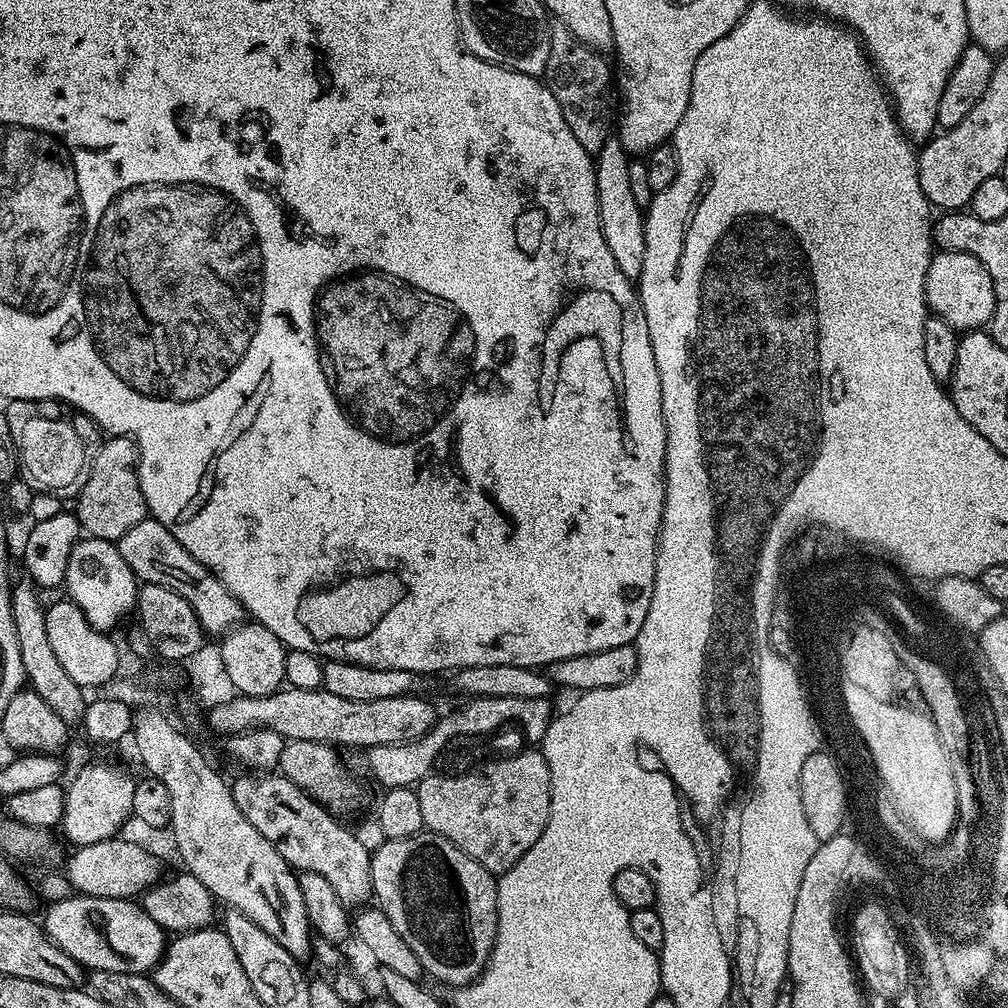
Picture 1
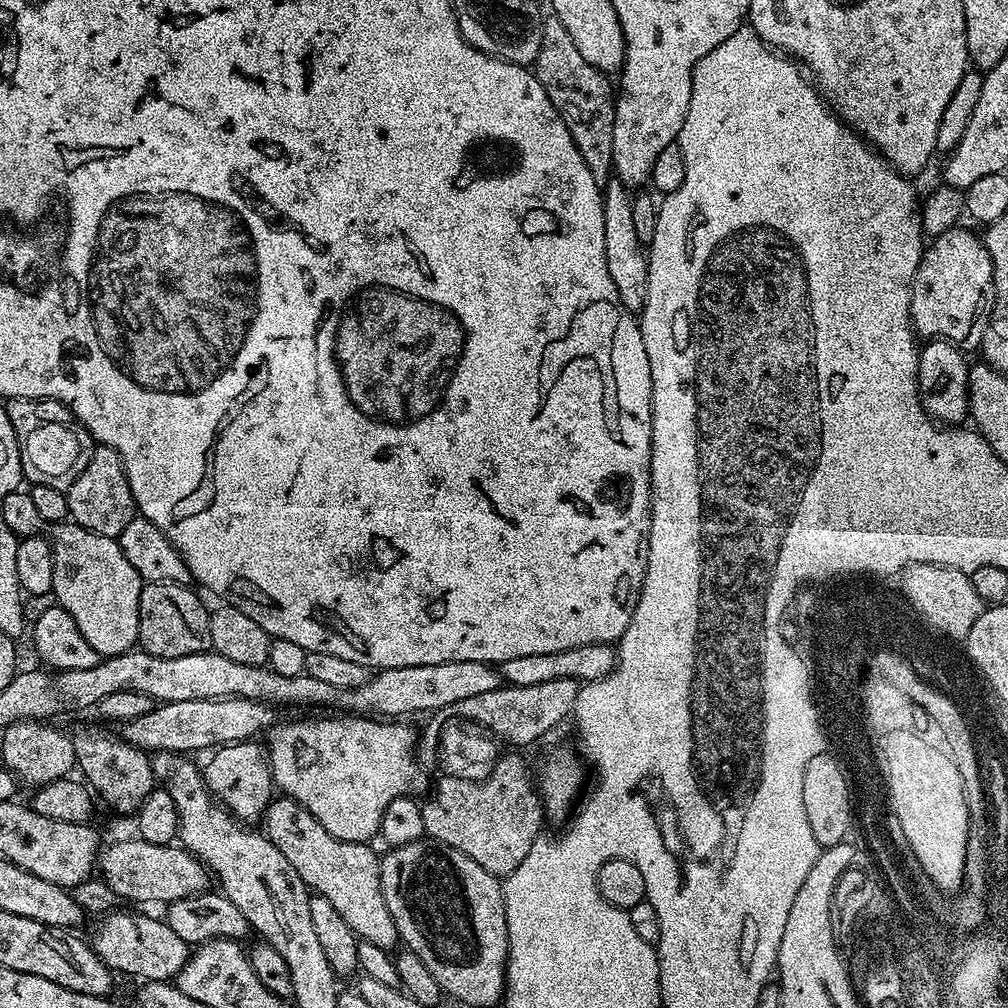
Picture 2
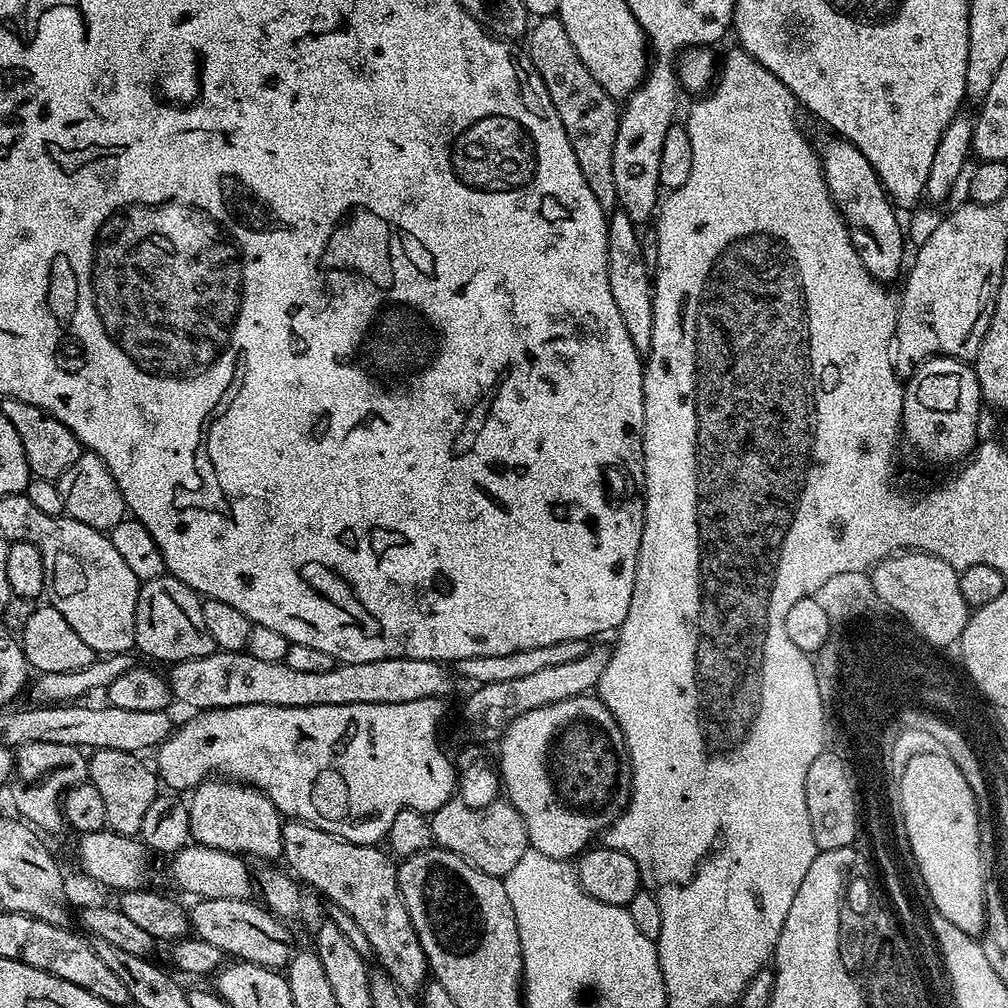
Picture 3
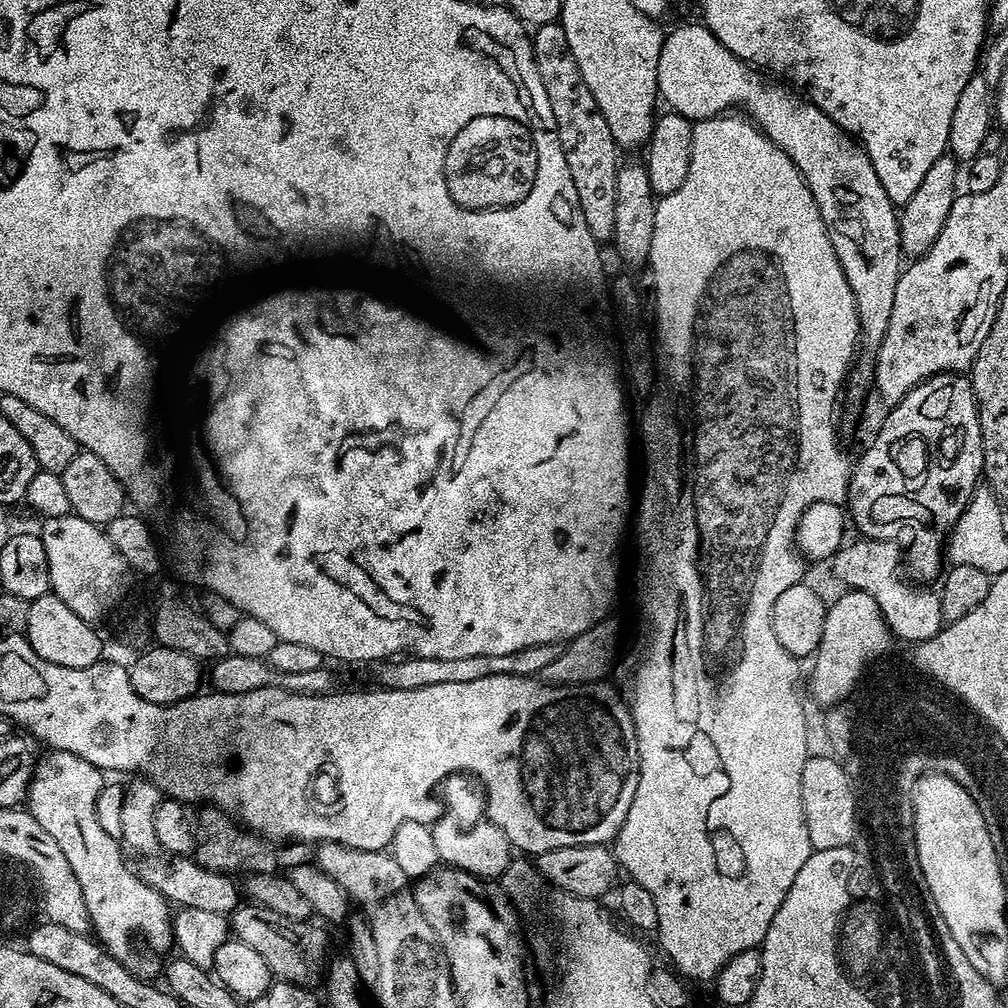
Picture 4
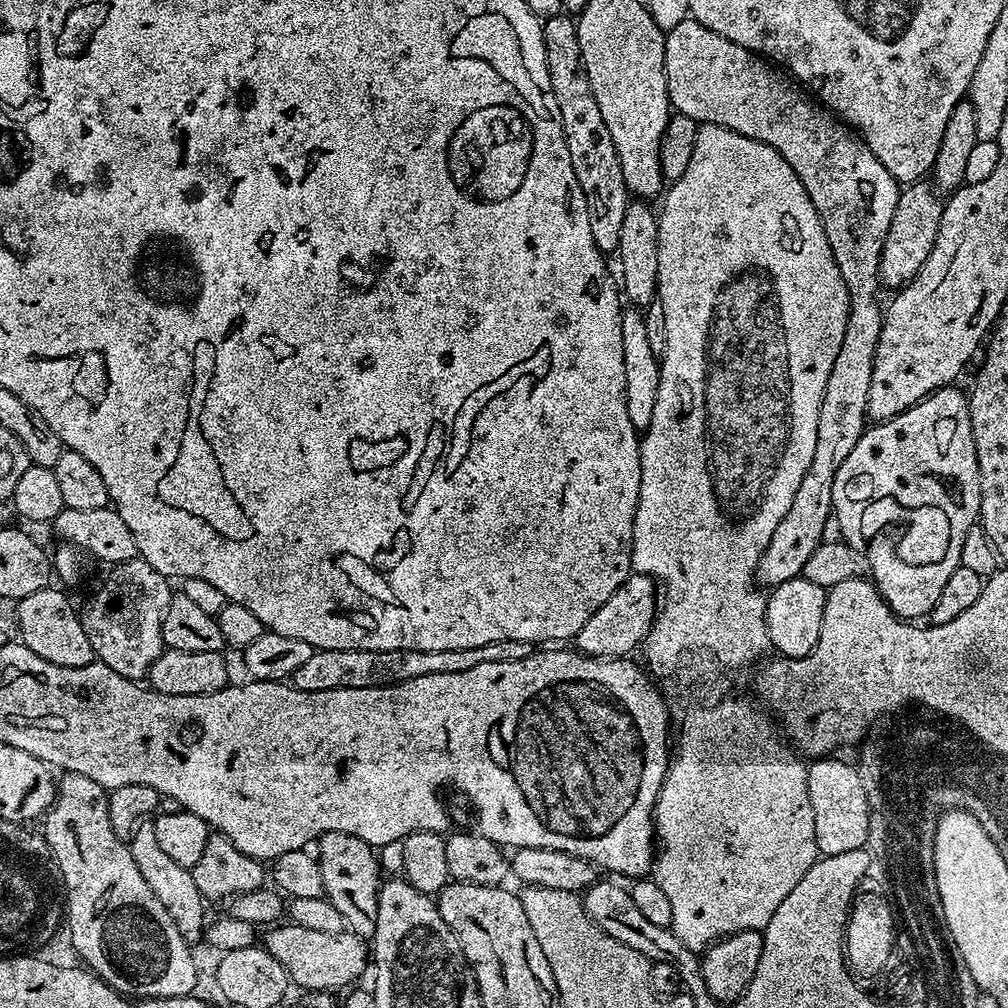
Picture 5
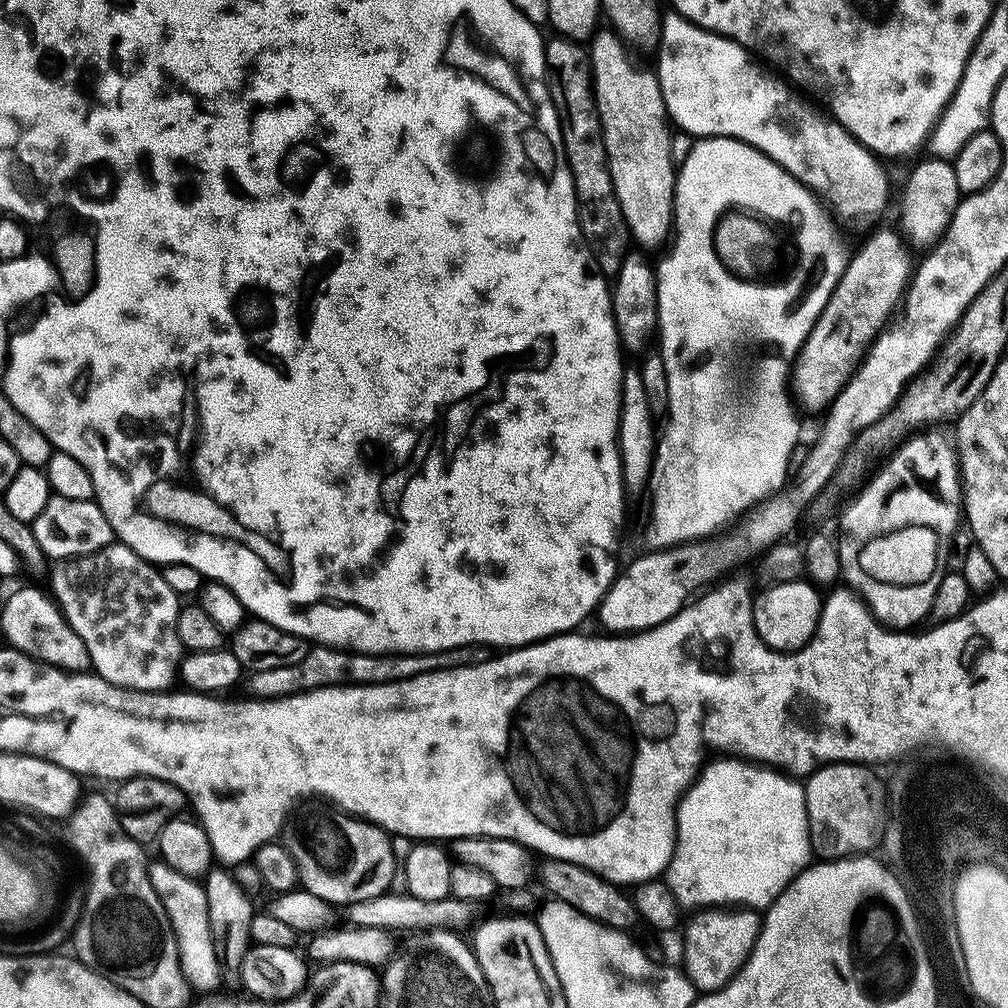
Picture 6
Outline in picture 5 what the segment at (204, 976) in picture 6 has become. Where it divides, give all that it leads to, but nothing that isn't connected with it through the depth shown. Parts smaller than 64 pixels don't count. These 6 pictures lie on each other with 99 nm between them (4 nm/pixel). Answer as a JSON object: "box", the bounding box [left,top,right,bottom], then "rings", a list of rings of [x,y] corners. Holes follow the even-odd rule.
{"box":[130,823,206,942],"rings":[[[141,823],[131,833],[130,847],[134,866],[138,866],[142,878],[146,878],[146,886],[150,886],[150,890],[154,890],[154,898],[158,898],[158,902],[162,902],[162,906],[166,906],[166,914],[170,914],[174,926],[178,926],[178,934],[182,934],[182,938],[189,942],[195,942],[199,936],[201,939],[206,932],[204,895],[198,890],[198,886],[194,886],[191,871],[178,866],[178,862],[174,862],[174,858],[168,857],[162,850],[162,846],[158,846],[158,838],[154,838],[154,823]]]}

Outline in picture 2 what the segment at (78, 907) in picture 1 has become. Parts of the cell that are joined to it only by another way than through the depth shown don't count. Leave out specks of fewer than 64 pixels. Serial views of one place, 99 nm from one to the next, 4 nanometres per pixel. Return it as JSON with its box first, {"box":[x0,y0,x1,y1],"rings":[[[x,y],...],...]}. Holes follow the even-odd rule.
{"box":[90,911,189,980],"rings":[[[113,911],[105,915],[90,943],[96,953],[106,962],[113,973],[125,972],[128,976],[140,976],[145,980],[168,980],[175,977],[180,967],[188,961],[189,945],[184,943],[163,919],[155,920],[152,916],[135,916],[132,912]]]}

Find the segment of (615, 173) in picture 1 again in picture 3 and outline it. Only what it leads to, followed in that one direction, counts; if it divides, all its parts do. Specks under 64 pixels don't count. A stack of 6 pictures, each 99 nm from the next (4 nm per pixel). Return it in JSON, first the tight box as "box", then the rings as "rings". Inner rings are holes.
{"box":[608,210,654,354],"rings":[[[619,210],[608,216],[608,277],[610,278],[610,294],[618,305],[618,314],[622,314],[622,322],[626,325],[626,334],[630,334],[630,342],[641,354],[647,354],[652,348],[654,334],[654,310],[652,309],[653,277],[648,276],[645,259],[642,258],[638,226],[631,218]]]}

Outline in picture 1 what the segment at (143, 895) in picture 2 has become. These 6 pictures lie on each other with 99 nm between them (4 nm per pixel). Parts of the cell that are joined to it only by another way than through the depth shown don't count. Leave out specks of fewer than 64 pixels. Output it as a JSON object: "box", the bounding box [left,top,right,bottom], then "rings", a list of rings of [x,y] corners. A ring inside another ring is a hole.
{"box":[66,840,161,900],"rings":[[[96,840],[93,844],[84,844],[69,858],[66,872],[66,879],[79,895],[119,900],[139,897],[161,878],[159,858],[132,840]]]}

